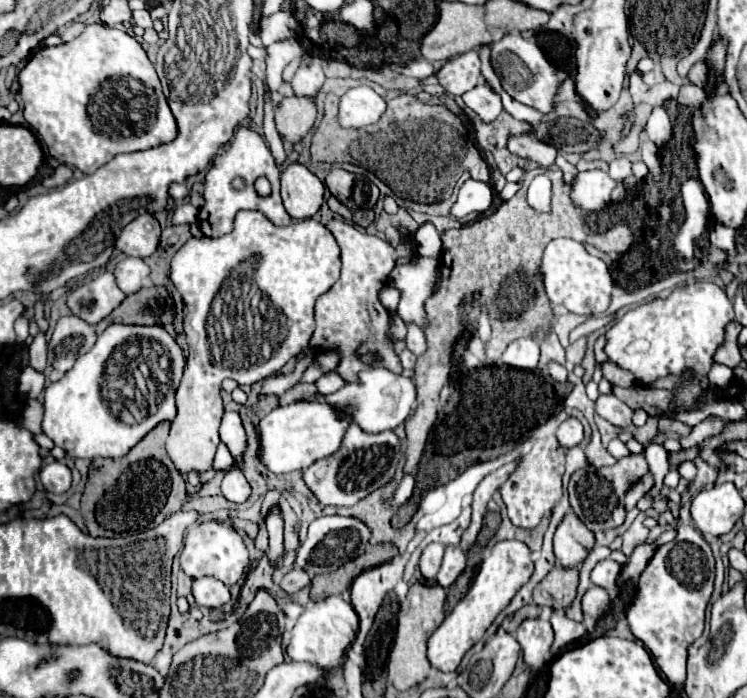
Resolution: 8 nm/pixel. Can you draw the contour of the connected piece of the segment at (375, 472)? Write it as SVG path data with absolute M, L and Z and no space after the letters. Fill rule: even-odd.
M354 423L348 427L344 441L334 455L316 461L304 471L304 481L322 505L350 507L356 505L360 499L368 497L372 491L388 485L394 479L400 457L402 457L402 443L394 431L382 431L382 435L370 435Z

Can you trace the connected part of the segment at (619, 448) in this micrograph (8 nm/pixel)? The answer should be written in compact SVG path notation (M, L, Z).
M616 437L616 439L612 439L612 441L608 443L608 447L606 447L606 449L608 449L608 453L610 453L612 457L616 457L616 459L620 459L620 457L624 457L624 455L628 455L628 453L630 453L618 437Z

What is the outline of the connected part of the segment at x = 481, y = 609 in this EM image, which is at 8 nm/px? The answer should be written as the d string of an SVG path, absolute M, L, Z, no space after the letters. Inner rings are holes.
M510 539L510 541L500 541L492 549L488 549L468 593L428 639L428 659L432 667L440 671L454 671L460 665L466 651L472 649L482 639L486 629L496 619L496 615L508 607L512 597L532 577L532 573L534 573L534 561L530 557L530 549L526 543Z

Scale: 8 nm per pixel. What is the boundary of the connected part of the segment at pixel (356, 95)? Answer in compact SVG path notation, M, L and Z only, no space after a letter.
M370 87L350 89L340 99L338 121L342 127L374 125L386 111L386 101Z

